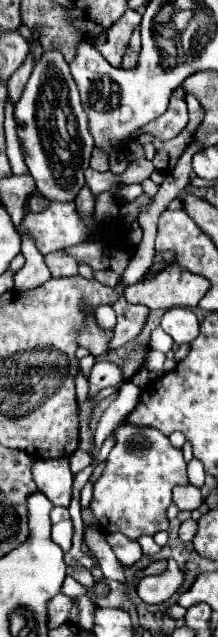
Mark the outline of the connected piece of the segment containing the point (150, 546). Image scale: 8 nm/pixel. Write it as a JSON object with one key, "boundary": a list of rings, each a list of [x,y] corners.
{"boundary":[[[139,536],[137,542],[143,544],[143,554],[157,554],[157,552],[161,552],[161,546],[153,540],[153,536]]]}

